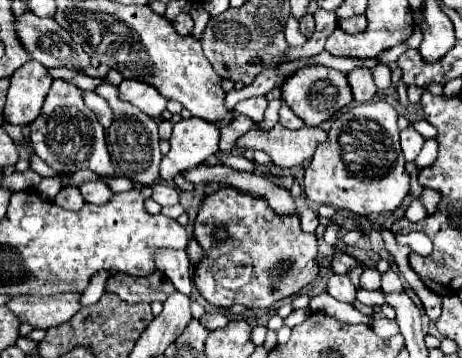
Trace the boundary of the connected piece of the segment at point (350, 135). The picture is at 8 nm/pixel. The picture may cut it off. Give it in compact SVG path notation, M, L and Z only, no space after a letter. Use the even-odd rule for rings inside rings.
M369 101L369 103L359 103L347 109L345 113L341 113L333 121L327 141L323 141L317 147L309 167L305 169L303 189L309 201L347 209L359 217L395 211L409 193L409 173L405 171L405 159L399 147L397 111L387 101Z

